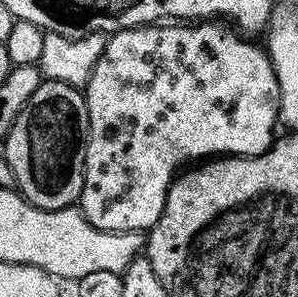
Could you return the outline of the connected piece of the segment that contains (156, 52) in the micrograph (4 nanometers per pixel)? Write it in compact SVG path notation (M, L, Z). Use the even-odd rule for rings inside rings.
M205 19L200 23L140 25L134 29L124 29L112 34L106 40L103 55L99 55L99 63L95 63L95 71L91 71L91 79L85 84L83 90L89 116L89 145L85 148L85 178L79 208L82 215L96 229L102 229L108 233L148 231L159 219L159 215L163 215L167 191L173 184L173 178L178 176L182 167L200 162L202 159L216 159L222 155L254 157L273 146L275 140L273 128L279 125L279 106L281 104L281 92L277 82L277 72L273 69L273 61L262 46L260 49L253 42L256 40L246 39L236 28L224 29L221 25L224 24L213 19Z

